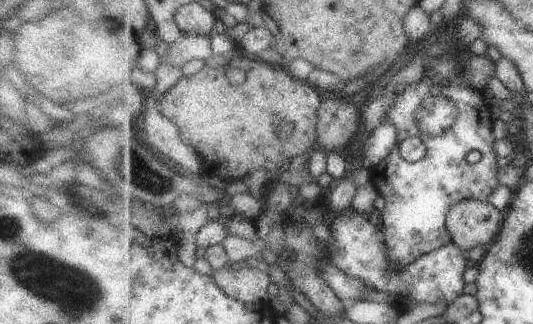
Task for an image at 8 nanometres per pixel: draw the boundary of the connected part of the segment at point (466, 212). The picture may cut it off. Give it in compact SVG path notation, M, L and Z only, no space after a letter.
M462 200L449 212L448 227L454 242L465 251L473 250L475 246L488 251L504 228L506 213L490 202Z

